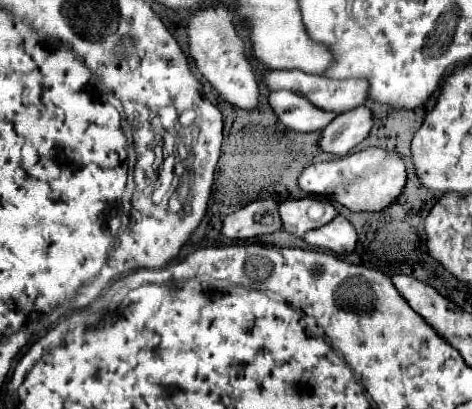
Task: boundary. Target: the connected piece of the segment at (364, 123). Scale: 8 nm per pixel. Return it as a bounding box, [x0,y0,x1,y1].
[317,106,373,156]

